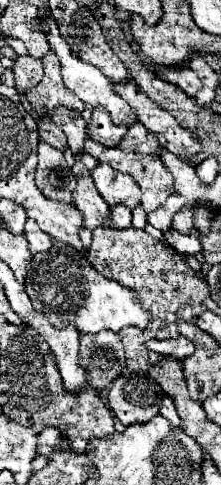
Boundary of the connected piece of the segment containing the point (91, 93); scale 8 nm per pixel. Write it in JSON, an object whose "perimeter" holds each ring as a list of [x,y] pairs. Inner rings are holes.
{"perimeter":[[[47,17],[45,21],[47,21],[47,25],[49,25],[47,41],[49,41],[51,49],[55,49],[57,57],[59,57],[59,61],[61,61],[61,75],[63,75],[63,83],[67,85],[67,89],[73,91],[89,109],[93,109],[93,107],[97,107],[97,105],[105,107],[105,109],[109,111],[111,119],[113,119],[117,125],[125,125],[125,127],[135,125],[135,121],[137,121],[137,119],[135,119],[135,111],[131,111],[129,103],[127,103],[121,95],[115,93],[111,79],[107,79],[97,67],[91,67],[89,63],[83,63],[81,59],[77,59],[77,57],[71,53],[71,49],[69,49],[67,43],[63,41],[63,37],[61,37],[61,33],[59,33],[59,27],[57,27],[57,23],[53,21],[53,17]]]}

